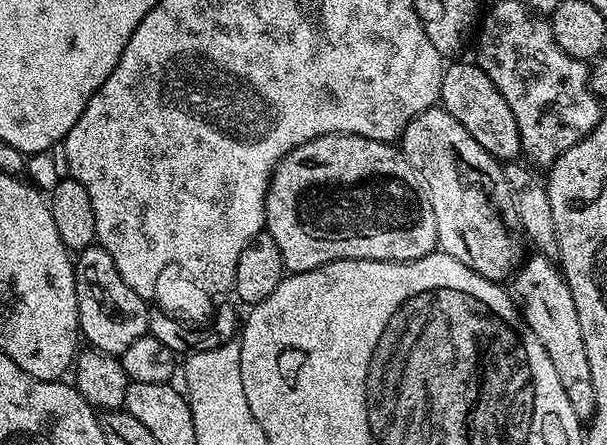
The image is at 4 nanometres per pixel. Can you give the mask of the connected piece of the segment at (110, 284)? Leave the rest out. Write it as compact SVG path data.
M100 245L83 249L76 256L73 276L79 331L92 350L120 357L131 341L139 341L139 337L147 334L150 304L141 299L139 293L123 281L123 277L119 277L119 269L115 269L115 261L111 261L111 253L107 253L107 249Z

